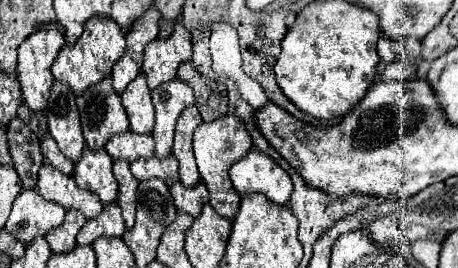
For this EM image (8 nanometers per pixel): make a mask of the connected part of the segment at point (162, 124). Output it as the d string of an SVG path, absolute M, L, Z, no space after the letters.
M179 79L167 81L165 85L153 91L153 105L157 115L157 123L151 133L157 143L155 157L165 159L171 155L171 145L173 145L179 113L183 113L183 109L193 105L193 89Z

